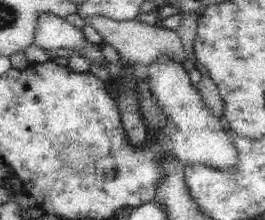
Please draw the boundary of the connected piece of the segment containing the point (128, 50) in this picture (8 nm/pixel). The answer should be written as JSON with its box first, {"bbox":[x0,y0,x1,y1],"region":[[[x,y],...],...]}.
{"bbox":[86,16,184,65],"region":[[[88,16],[86,21],[102,37],[102,44],[115,49],[116,58],[127,64],[142,63],[150,65],[154,63],[160,55],[173,57],[176,61],[184,61],[184,48],[176,32],[162,26],[153,26],[145,24],[136,19],[132,21],[114,21],[102,16]]]}

